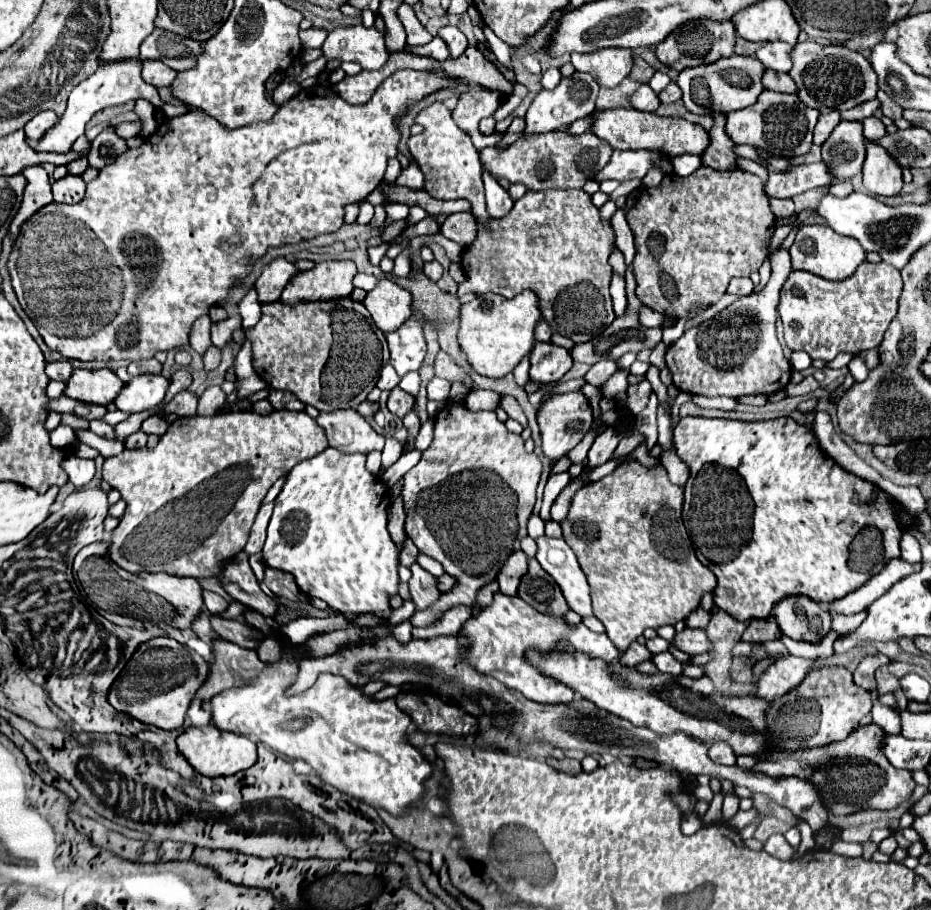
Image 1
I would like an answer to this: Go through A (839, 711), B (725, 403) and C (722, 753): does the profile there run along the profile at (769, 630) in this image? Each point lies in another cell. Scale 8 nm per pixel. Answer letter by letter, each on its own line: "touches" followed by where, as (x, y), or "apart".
A: apart
B: apart
C: apart

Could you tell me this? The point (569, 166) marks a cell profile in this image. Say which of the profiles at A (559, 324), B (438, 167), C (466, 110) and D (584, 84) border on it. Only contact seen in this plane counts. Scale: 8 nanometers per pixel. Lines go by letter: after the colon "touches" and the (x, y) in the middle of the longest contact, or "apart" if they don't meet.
A: touches (555, 189)
B: touches (479, 160)
C: touches (487, 146)
D: touches (542, 132)

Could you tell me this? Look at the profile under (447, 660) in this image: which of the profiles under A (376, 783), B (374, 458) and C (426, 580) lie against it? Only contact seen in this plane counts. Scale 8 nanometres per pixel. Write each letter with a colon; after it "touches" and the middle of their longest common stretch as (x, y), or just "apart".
A: touches (316, 679)
B: apart
C: apart

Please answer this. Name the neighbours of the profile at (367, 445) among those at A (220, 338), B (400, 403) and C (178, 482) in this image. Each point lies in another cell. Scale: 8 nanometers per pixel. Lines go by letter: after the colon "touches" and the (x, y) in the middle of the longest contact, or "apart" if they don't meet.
A: apart
B: apart
C: touches (324, 431)

